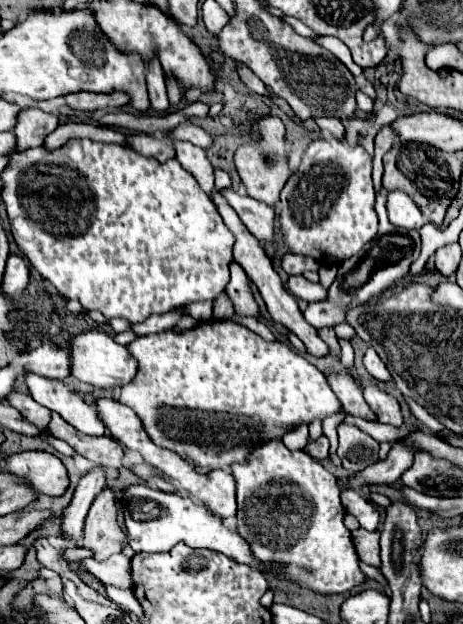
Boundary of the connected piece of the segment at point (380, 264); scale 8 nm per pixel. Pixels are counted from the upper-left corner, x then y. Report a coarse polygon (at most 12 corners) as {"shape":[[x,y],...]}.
{"shape":[[386,217],[358,255],[338,265],[324,301],[310,303],[312,327],[334,327],[350,309],[398,283],[418,259],[420,233]]}

